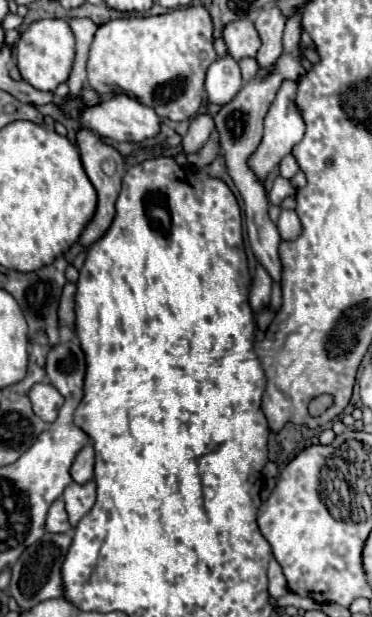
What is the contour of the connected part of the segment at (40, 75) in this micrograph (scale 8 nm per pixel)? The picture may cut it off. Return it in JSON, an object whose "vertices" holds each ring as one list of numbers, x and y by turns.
{"vertices":[[63,19,33,21,17,41,17,67,21,77,39,91,55,91,59,83,67,81,75,59,75,37]]}

